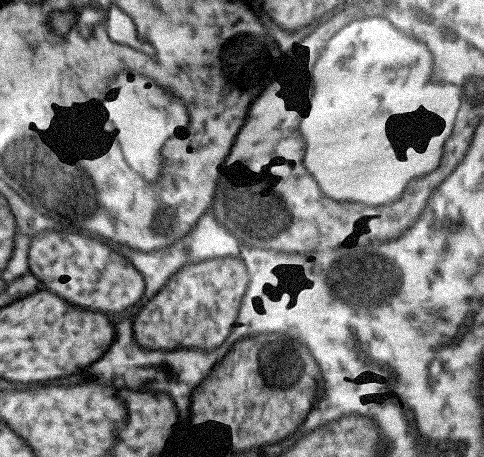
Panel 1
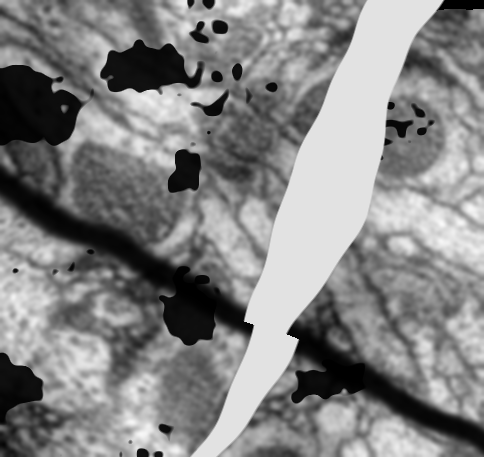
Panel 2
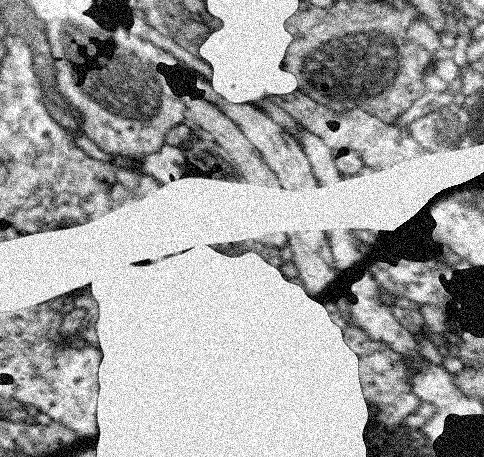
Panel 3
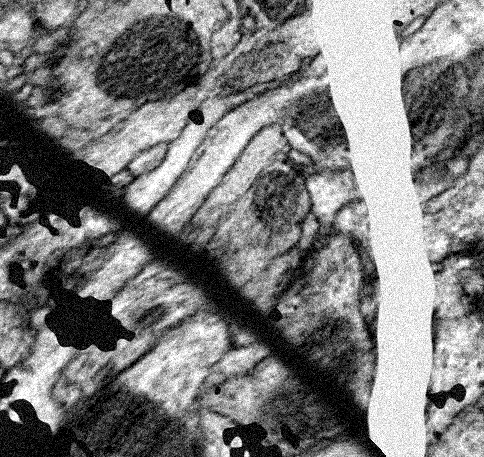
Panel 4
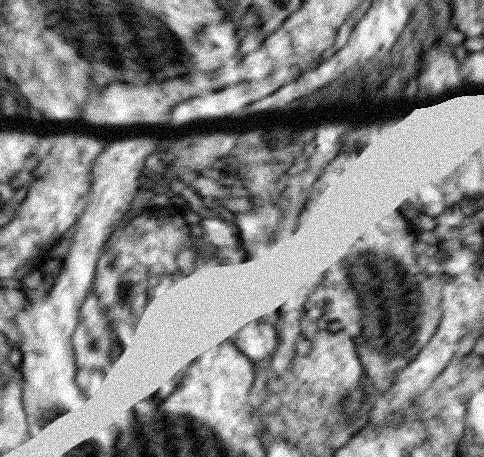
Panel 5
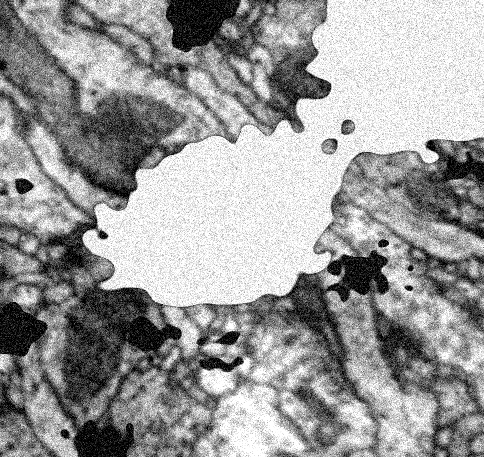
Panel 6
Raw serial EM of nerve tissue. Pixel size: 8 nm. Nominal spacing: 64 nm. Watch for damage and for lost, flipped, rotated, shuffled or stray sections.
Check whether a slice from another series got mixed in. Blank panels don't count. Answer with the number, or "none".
1

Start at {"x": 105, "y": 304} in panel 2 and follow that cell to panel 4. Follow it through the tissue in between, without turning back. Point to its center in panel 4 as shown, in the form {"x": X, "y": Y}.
{"x": 442, "y": 288}

